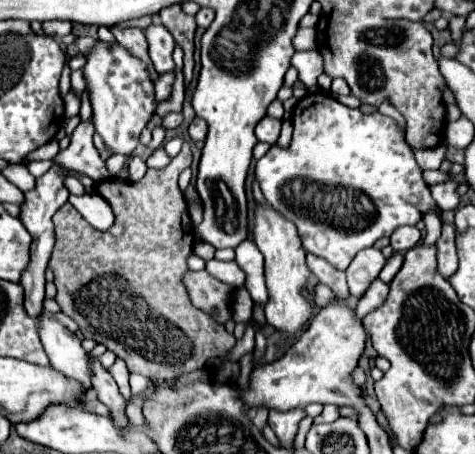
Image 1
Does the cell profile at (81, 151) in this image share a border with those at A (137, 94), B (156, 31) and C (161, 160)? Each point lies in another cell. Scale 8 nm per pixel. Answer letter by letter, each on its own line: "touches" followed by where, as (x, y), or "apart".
A: touches (94, 124)
B: apart
C: apart

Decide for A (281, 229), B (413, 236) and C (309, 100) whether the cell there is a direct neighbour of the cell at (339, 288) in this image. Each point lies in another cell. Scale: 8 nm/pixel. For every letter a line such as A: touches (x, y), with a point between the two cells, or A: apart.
A: touches (309, 268)
B: apart
C: touches (326, 261)

